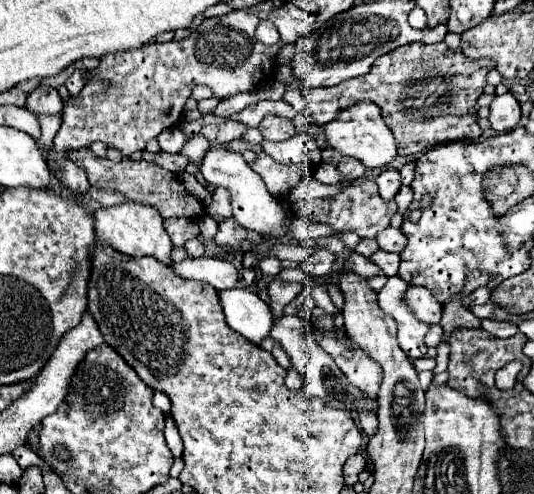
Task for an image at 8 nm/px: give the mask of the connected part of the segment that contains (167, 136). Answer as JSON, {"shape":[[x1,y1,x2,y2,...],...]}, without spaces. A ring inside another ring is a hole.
{"shape":[[172,127,172,129,166,129,158,135,158,143,160,143,162,151,178,153,188,143,188,137,184,135,184,131,180,127]]}

